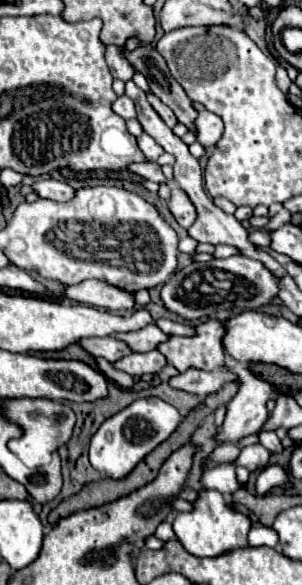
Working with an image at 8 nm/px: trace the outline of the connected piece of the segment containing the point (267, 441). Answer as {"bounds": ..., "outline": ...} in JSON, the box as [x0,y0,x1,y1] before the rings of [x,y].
{"bounds":[257,431,283,453],"outline":[[[259,431],[257,437],[259,437],[259,443],[261,443],[265,449],[269,449],[271,453],[279,453],[279,451],[283,451],[281,441],[279,441],[279,437],[277,437],[273,431]]]}

